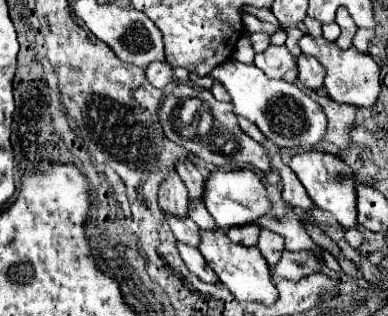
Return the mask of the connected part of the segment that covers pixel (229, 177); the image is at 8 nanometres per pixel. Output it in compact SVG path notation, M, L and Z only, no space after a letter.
M212 171L210 177L204 183L204 195L202 195L208 213L214 217L216 225L228 229L234 225L246 225L246 223L256 223L258 217L268 215L270 203L266 199L266 189L260 183L260 179L248 171Z

